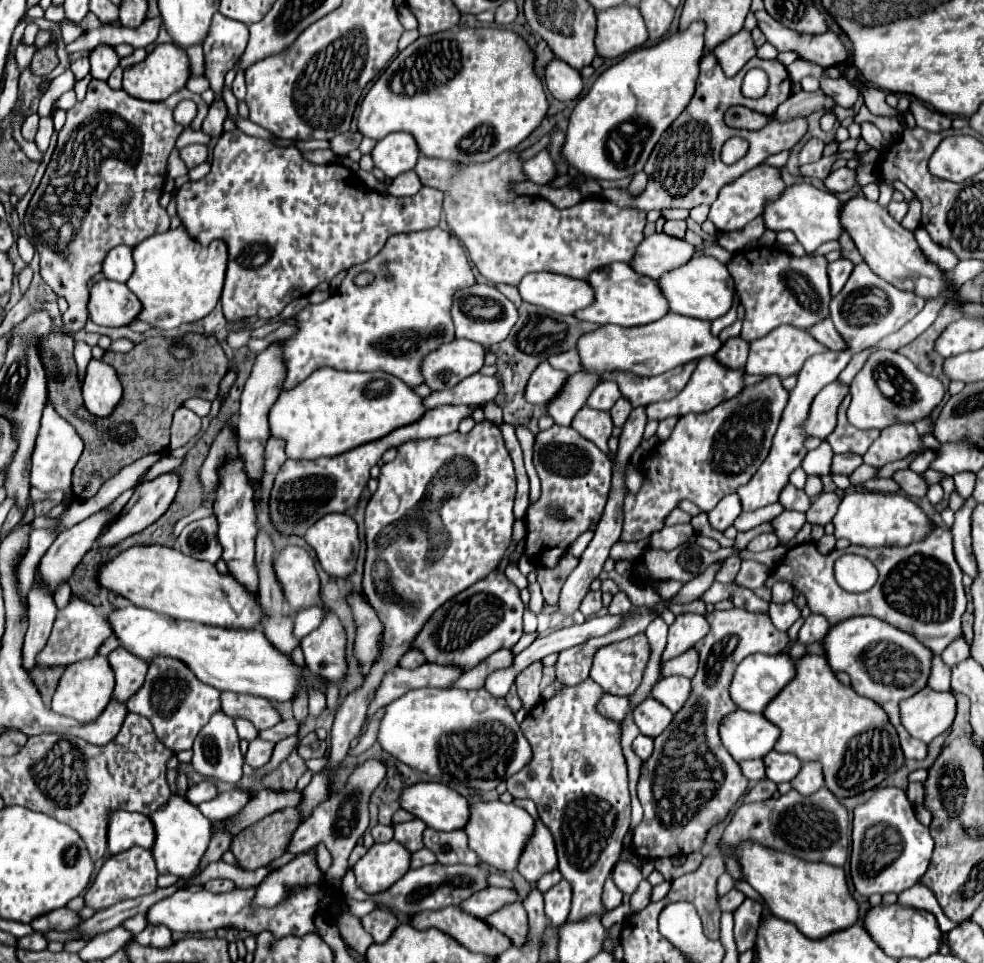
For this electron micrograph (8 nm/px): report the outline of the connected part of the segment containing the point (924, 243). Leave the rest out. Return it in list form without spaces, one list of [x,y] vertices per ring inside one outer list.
[[[924,228],[915,230],[914,234],[924,255],[941,270],[949,271],[959,263],[957,256],[950,249],[935,244]]]

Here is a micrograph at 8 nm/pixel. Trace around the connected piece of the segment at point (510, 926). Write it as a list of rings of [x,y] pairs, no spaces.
[[[512,902],[502,906],[502,910],[496,910],[486,918],[490,926],[500,930],[512,940],[512,946],[522,946],[526,942],[528,934],[528,918],[522,902]]]

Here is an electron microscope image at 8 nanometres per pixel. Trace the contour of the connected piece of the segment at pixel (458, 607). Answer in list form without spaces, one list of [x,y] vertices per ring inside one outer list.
[[[492,572],[438,608],[412,648],[422,648],[428,662],[470,670],[500,648],[514,648],[522,636],[522,612],[524,602],[518,588],[504,574]]]

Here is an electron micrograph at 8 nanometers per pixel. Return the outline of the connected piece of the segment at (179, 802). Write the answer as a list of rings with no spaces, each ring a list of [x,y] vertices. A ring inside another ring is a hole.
[[[175,770],[167,771],[167,781],[170,786],[172,798],[162,808],[158,808],[150,818],[156,828],[156,842],[152,846],[152,854],[156,858],[156,866],[160,874],[174,874],[178,878],[194,878],[200,872],[200,862],[208,850],[212,838],[212,822],[202,816],[202,812],[190,804],[184,796],[176,792]]]

